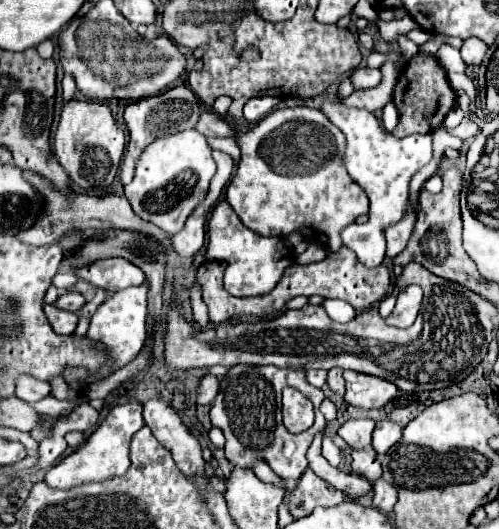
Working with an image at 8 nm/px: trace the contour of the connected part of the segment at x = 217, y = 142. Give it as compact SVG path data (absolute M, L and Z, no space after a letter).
M209 137L207 143L211 149L221 149L221 151L229 153L235 159L235 163L239 161L239 145L233 137Z

